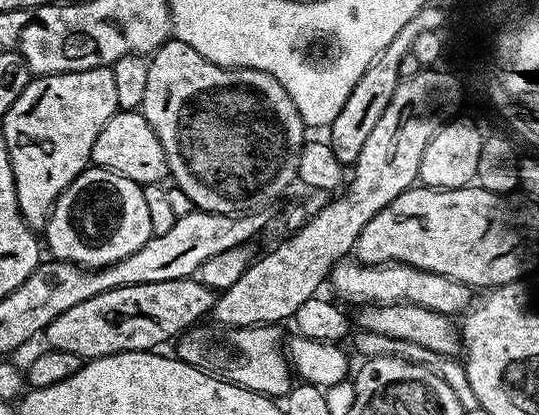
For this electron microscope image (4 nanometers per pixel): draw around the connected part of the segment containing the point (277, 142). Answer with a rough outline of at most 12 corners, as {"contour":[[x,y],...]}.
{"contour":[[170,38],[139,111],[194,209],[265,206],[307,129],[263,70]]}

